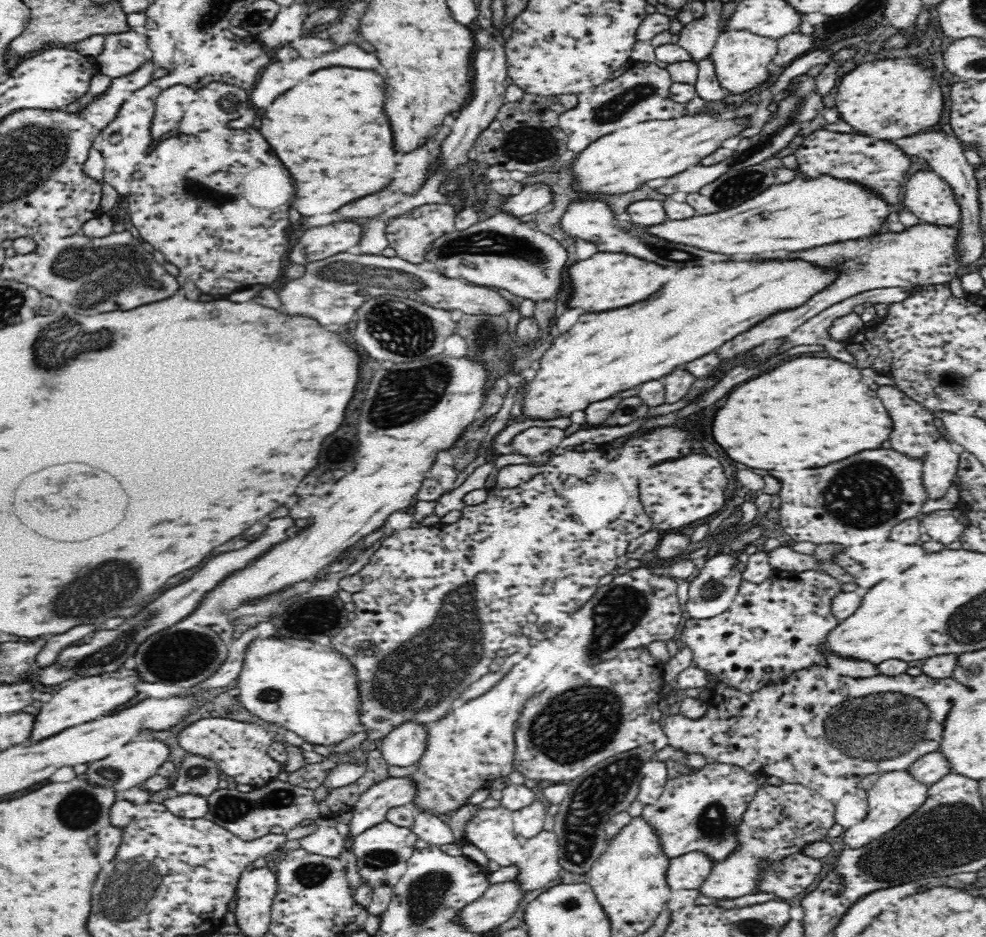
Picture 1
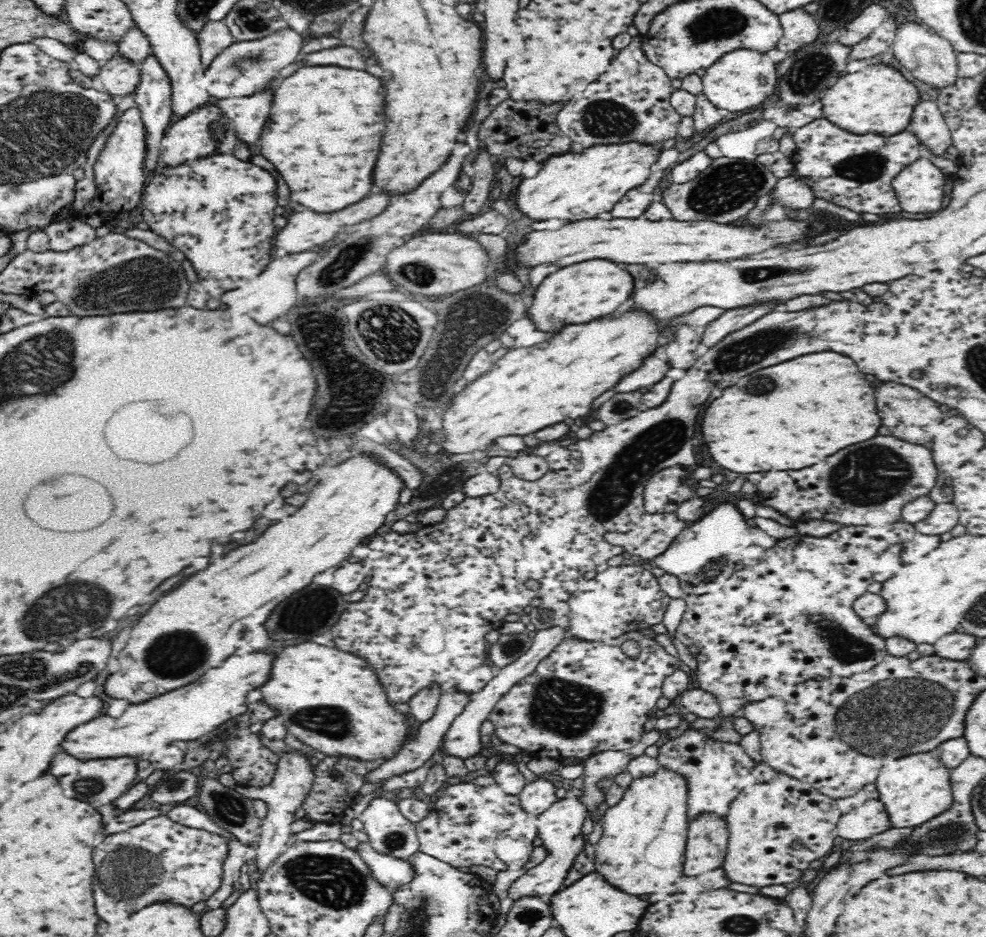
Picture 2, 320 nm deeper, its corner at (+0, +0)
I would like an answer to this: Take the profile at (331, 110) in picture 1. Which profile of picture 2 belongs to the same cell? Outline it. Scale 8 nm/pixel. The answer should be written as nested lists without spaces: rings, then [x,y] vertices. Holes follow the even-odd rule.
[[[304,66],[276,90],[270,118],[260,136],[262,156],[270,160],[290,186],[292,200],[314,212],[336,212],[360,202],[372,188],[372,170],[380,154],[384,130],[384,86],[362,70],[340,66]]]

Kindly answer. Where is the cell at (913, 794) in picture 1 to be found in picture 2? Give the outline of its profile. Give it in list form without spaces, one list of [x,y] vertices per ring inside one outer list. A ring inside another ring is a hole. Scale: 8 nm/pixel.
[[[932,750],[888,758],[875,780],[879,799],[889,814],[891,826],[920,826],[948,810],[954,802],[951,770]]]

